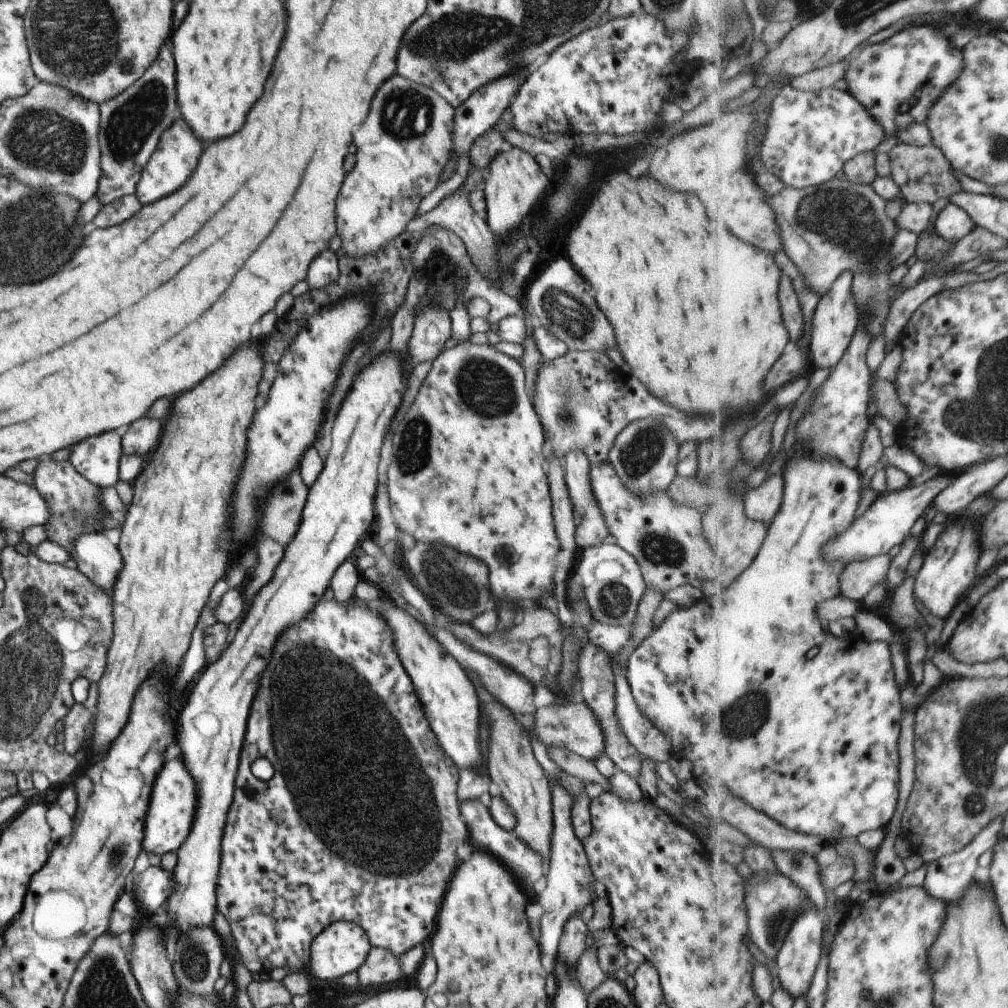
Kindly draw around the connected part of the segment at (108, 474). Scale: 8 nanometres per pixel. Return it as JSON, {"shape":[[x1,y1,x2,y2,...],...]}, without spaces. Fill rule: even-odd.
{"shape":[[124,430,84,439,70,450,68,461,98,488,115,486,119,478,121,438]]}

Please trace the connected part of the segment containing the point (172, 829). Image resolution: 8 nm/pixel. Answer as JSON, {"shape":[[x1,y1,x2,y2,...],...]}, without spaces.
{"shape":[[174,758,166,762,166,766,162,766,158,778,154,780,150,808,146,814,146,826,144,826,144,838,142,838,144,852,152,852,161,857,168,852,177,851,186,842,194,824,196,806,198,806,194,790,196,790,194,782,180,758]]}

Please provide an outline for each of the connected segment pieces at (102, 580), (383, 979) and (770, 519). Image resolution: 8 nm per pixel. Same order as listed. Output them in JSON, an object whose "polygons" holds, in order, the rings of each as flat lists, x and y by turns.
{"polygons":[[[104,533,82,534,74,540,72,558,76,561,77,569,91,578,100,590,111,594,116,582,116,574,123,565,122,556,117,545,112,544]],[[370,948,364,964,356,972,359,984,364,988,379,986,381,989,397,986,402,980,402,966,398,958,390,950]],[[784,474,772,476,762,488,752,488,745,494,746,514,750,520,772,524,781,512,784,496]]]}

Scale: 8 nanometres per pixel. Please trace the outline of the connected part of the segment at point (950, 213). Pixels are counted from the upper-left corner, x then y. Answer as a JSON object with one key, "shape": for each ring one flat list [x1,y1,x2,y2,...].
{"shape":[[949,202,938,213,934,228,939,236,950,242,958,242,966,238,977,227,977,222,961,206]]}

